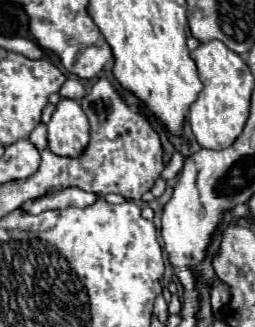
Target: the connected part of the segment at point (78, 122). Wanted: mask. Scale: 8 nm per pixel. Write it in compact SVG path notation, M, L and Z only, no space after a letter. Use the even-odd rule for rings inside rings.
M61 99L49 121L49 149L61 157L79 157L89 143L89 121L81 105Z

